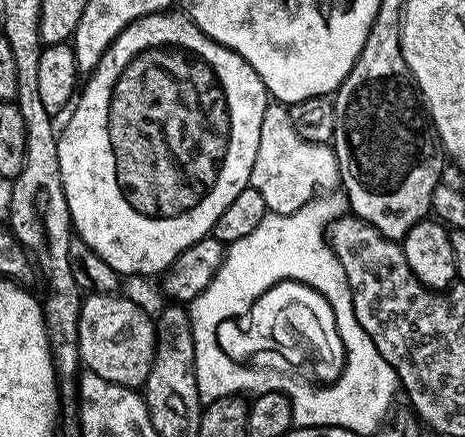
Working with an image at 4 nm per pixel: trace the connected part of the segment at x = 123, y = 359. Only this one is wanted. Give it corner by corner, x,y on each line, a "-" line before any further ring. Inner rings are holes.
87,294
79,305
79,359
82,367
109,382
142,389
155,357
155,321
123,294

